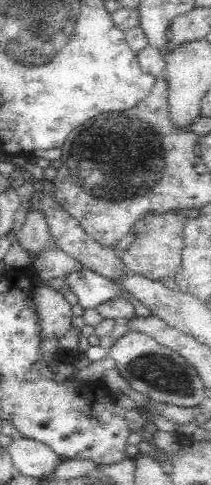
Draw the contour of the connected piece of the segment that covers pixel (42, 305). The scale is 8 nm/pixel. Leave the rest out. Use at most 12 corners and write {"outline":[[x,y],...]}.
{"outline":[[50,286],[34,288],[42,337],[63,337],[71,307]]}

